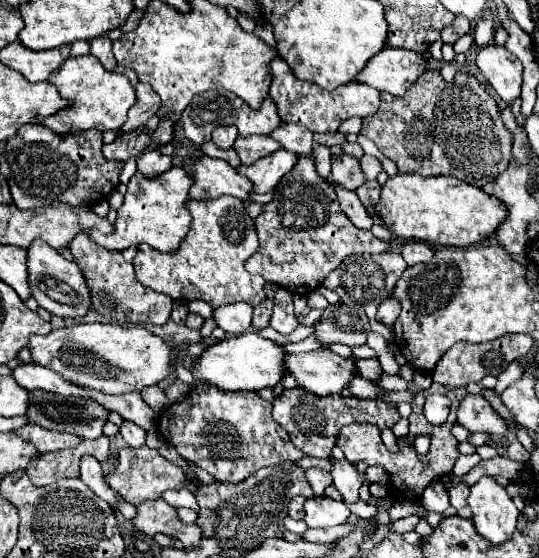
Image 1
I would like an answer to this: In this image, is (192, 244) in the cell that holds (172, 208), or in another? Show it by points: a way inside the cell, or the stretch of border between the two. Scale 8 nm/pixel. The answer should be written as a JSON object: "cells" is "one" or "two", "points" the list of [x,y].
{"cells":"two","points":[[147,244],[155,251],[163,253],[175,252],[180,247],[182,240],[186,238],[192,225],[193,218],[187,207],[187,203],[191,199]]}

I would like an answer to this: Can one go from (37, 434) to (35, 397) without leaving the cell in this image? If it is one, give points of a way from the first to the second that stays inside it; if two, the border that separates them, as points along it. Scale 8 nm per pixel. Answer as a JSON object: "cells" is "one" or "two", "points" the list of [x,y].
{"cells":"two","points":[[31,423],[48,430],[82,436],[85,439]]}

